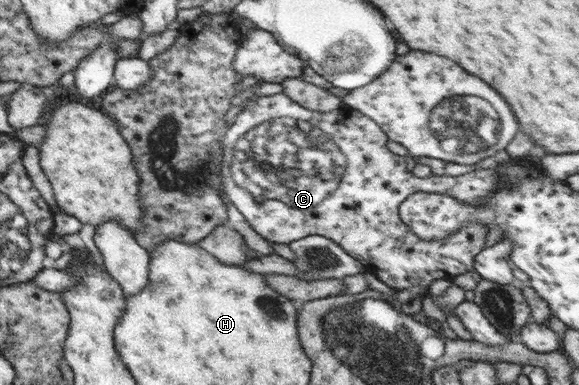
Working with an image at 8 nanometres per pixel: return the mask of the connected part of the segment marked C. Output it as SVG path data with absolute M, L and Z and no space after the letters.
M283 92L258 97L239 112L222 138L223 192L243 214L249 226L265 240L289 245L309 235L331 239L367 269L367 273L377 276L389 288L396 291L411 290L415 297L422 298L434 280L452 280L460 274L473 271L477 254L495 233L477 219L459 227L450 238L419 239L401 221L399 205L411 194L422 192L445 194L463 204L481 206L493 194L499 173L495 169L481 169L461 176L433 174L421 178L407 171L405 157L391 152L387 147L388 141L387 134L371 118L345 105L331 112L315 112L303 108Z

